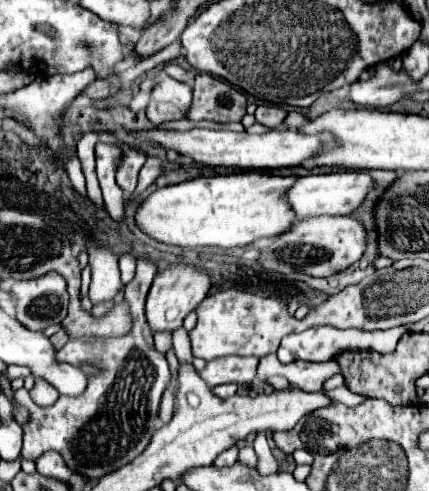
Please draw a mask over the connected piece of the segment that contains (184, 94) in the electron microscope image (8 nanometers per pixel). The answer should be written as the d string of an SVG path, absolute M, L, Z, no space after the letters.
M165 77L157 81L151 91L147 119L155 125L173 119L185 119L185 109L189 109L189 101L191 101L191 87L177 79Z

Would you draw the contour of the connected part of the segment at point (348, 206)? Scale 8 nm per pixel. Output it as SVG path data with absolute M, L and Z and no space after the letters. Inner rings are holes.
M337 171L337 173L313 173L297 179L297 185L289 191L289 203L293 205L299 219L319 217L319 215L351 215L355 213L367 199L367 195L375 189L375 181L357 171Z

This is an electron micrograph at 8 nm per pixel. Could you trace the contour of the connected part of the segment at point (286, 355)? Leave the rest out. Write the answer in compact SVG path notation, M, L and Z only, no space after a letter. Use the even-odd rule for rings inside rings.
M315 325L301 333L285 335L281 339L277 357L281 363L291 363L291 361L329 361L341 349L373 349L379 353L389 353L395 349L403 333L405 333L405 327L393 327L385 331L361 331L361 329L337 329L331 325Z

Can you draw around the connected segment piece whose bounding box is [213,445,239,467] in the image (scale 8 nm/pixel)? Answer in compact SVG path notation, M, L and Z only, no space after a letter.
M233 445L233 447L229 447L227 451L223 451L223 453L215 459L213 465L217 465L217 467L229 467L235 463L237 453L239 453L239 449L237 449L237 445Z

